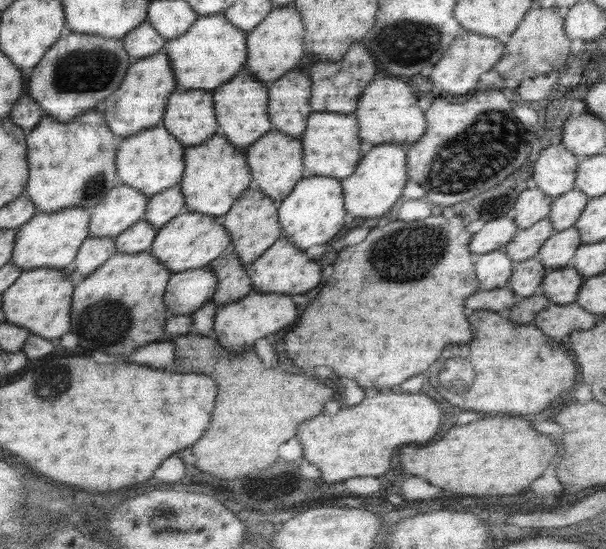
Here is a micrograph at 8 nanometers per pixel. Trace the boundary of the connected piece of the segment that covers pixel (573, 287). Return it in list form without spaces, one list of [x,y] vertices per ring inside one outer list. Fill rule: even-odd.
[[[573,267],[547,270],[539,294],[558,305],[575,303],[584,281],[584,276]]]

